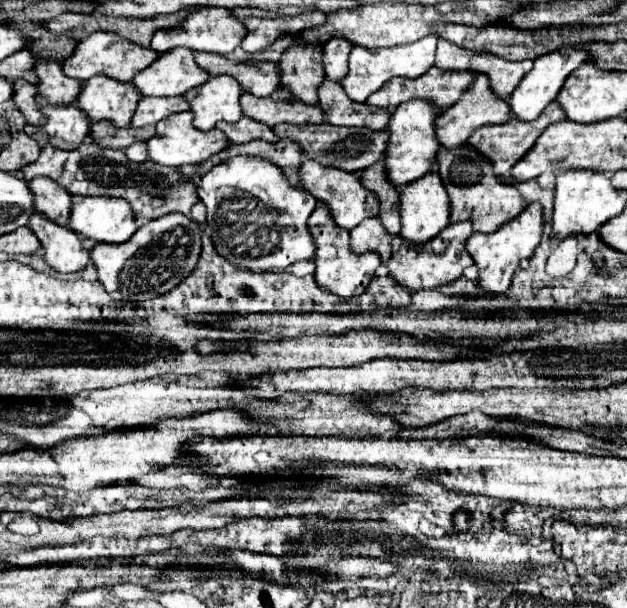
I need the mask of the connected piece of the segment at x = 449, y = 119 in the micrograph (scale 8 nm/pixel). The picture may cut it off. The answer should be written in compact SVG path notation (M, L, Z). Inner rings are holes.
M478 75L478 79L474 79L468 89L464 91L462 99L458 99L452 107L448 107L446 111L442 111L438 115L438 119L434 121L434 129L436 129L436 139L440 145L444 147L460 147L470 133L474 133L478 127L482 125L496 125L496 123L508 123L510 121L510 107L504 99L498 99L488 85L486 75Z

